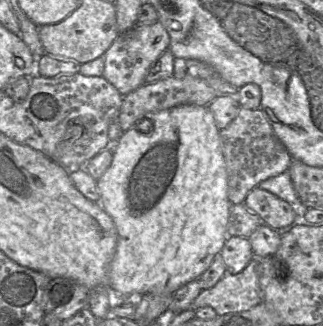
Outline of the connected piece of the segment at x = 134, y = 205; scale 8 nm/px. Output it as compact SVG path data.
M182 105L148 113L145 117L153 122L153 130L150 133L142 133L136 127L133 127L125 131L112 148L113 160L110 167L97 180L97 188L100 193L99 204L112 218L118 233L116 252L108 270L107 287L120 296L129 296L134 293L174 294L185 284L201 277L214 259L220 256L220 252L229 237L227 226L232 204L228 198L227 167L221 147L220 130L209 107Z

